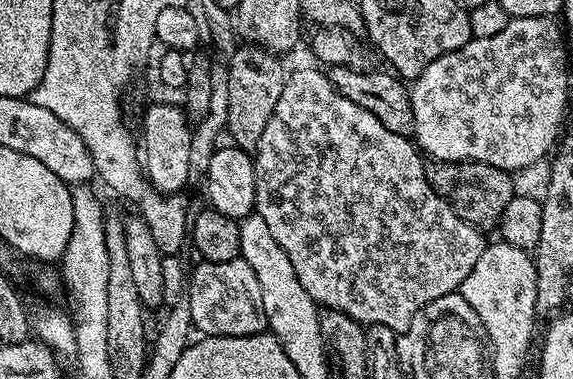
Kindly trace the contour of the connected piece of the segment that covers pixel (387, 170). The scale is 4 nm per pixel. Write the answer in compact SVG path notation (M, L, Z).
M322 68L299 69L283 82L281 99L277 99L277 107L273 107L273 115L265 132L261 135L259 146L253 151L256 175L256 201L254 212L265 219L273 239L289 255L289 263L293 263L293 271L297 271L297 279L301 279L301 287L309 291L316 305L325 309L336 309L349 315L354 321L366 327L368 325L384 325L393 327L395 333L403 333L409 323L433 299L441 299L441 295L449 295L458 290L459 284L473 271L473 263L481 259L481 251L485 247L484 234L475 226L465 223L456 215L448 198L437 195L433 187L429 187L429 179L425 179L424 158L420 150L406 136L394 134L364 108L359 107L345 95L339 93Z

